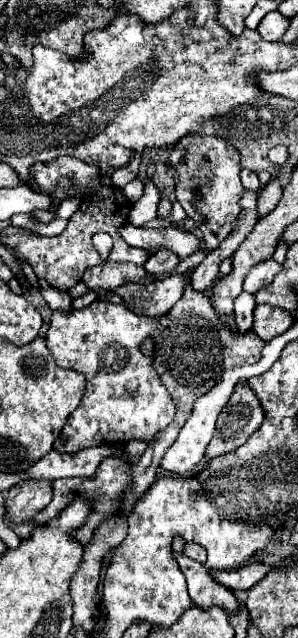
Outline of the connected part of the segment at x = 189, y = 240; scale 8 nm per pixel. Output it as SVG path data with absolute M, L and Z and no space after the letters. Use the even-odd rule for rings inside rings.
M130 224L128 228L124 228L124 240L130 246L136 246L148 252L158 252L158 250L176 252L180 260L200 250L200 240L194 234L186 234L170 226L168 228L146 228L146 226L138 228Z

